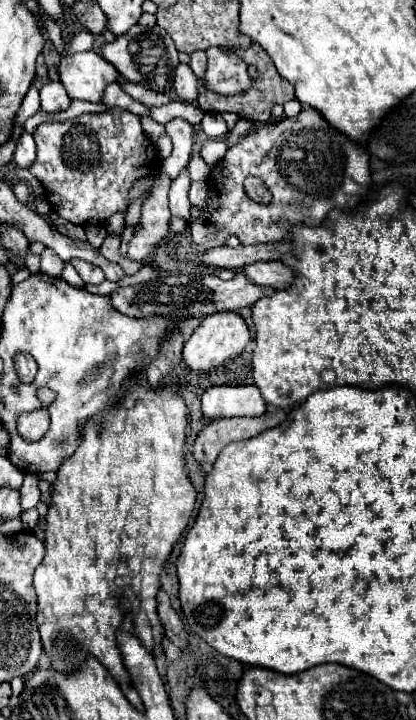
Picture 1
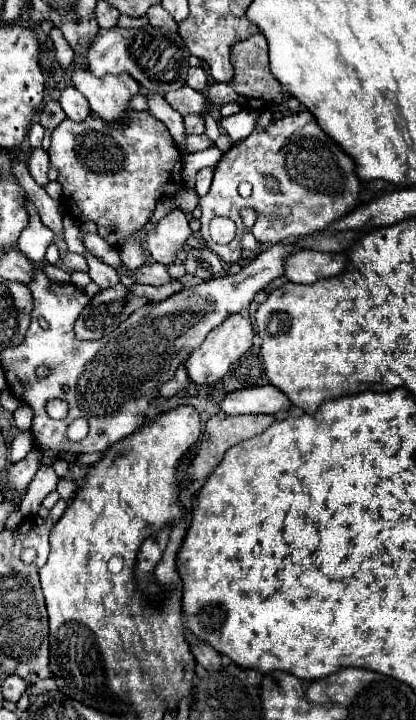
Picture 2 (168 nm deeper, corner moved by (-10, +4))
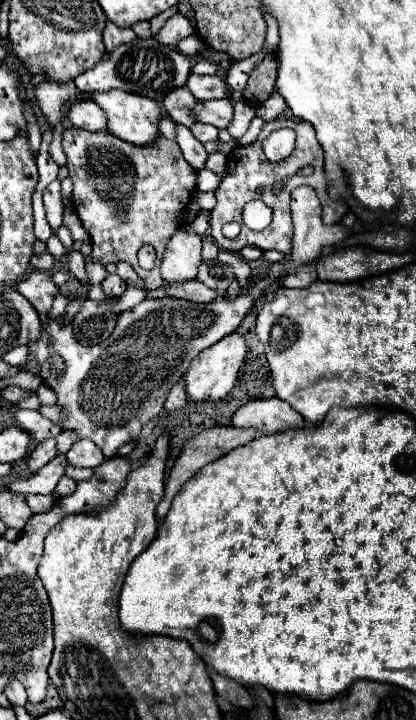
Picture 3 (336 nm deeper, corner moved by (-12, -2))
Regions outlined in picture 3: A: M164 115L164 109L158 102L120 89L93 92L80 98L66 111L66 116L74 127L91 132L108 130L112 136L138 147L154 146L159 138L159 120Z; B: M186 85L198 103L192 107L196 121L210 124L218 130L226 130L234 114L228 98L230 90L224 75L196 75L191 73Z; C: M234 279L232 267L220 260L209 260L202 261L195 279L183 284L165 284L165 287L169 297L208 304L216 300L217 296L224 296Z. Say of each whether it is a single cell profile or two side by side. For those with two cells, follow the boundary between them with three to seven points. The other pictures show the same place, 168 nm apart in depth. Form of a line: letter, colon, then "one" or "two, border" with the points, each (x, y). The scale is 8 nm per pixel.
A: two, border (87, 97), (103, 113), (107, 129)
B: two, border (227, 98), (212, 98), (210, 100), (198, 101)
C: two, border (195, 279), (213, 289), (217, 295)

